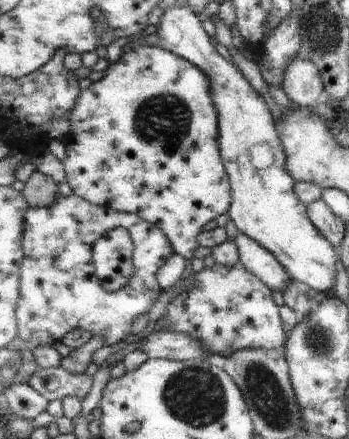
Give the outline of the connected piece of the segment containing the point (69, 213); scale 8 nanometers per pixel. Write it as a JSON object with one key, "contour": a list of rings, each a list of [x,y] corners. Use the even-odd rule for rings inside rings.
{"contour":[[[75,194],[66,196],[60,196],[52,206],[34,208],[34,206],[29,206],[28,210],[26,210],[26,216],[24,218],[24,236],[22,236],[22,248],[24,248],[24,262],[22,262],[22,282],[20,282],[20,299],[18,302],[17,308],[17,318],[18,322],[20,322],[20,332],[18,337],[22,341],[31,342],[34,345],[50,345],[61,342],[63,336],[68,334],[68,332],[72,332],[75,328],[88,331],[93,336],[102,336],[106,342],[105,345],[110,346],[112,344],[117,344],[122,341],[129,341],[133,339],[133,335],[130,334],[130,327],[132,326],[132,322],[136,320],[136,318],[142,316],[144,313],[148,313],[150,309],[154,306],[156,300],[158,300],[160,294],[162,294],[162,288],[158,283],[158,272],[170,261],[170,258],[175,254],[174,248],[172,247],[172,242],[170,238],[158,228],[158,226],[154,226],[154,224],[150,224],[150,222],[146,222],[146,220],[142,220],[138,214],[125,214],[122,212],[117,212],[112,208],[107,208],[106,206],[99,206],[93,204],[92,202],[88,202],[84,198],[77,196]],[[118,227],[125,227],[132,238],[134,244],[134,257],[132,258],[132,262],[134,262],[134,276],[130,278],[130,282],[128,282],[128,286],[126,288],[122,288],[122,290],[118,290],[118,292],[106,292],[104,290],[104,286],[102,286],[102,282],[98,279],[97,269],[94,266],[93,260],[93,247],[94,244],[104,236],[106,232],[111,232]]]}

